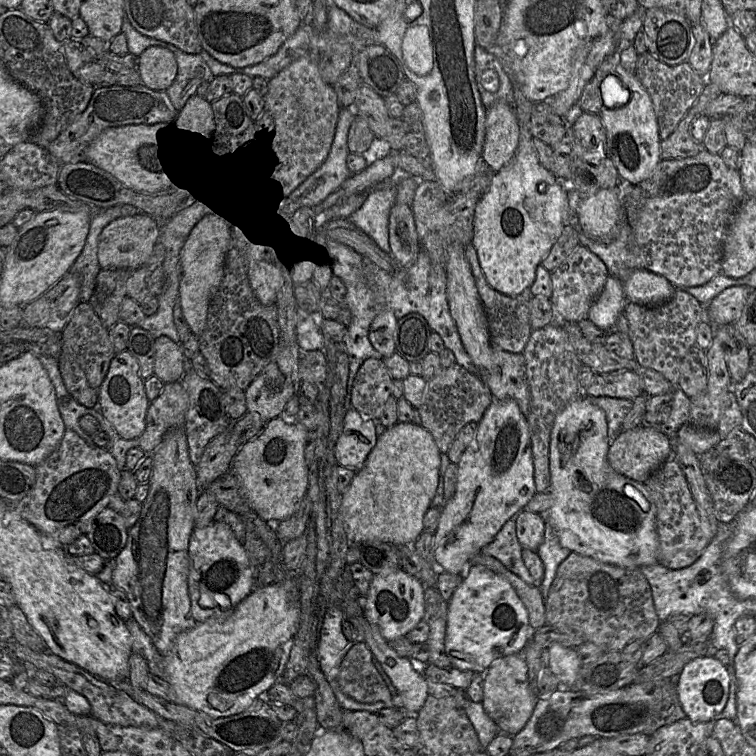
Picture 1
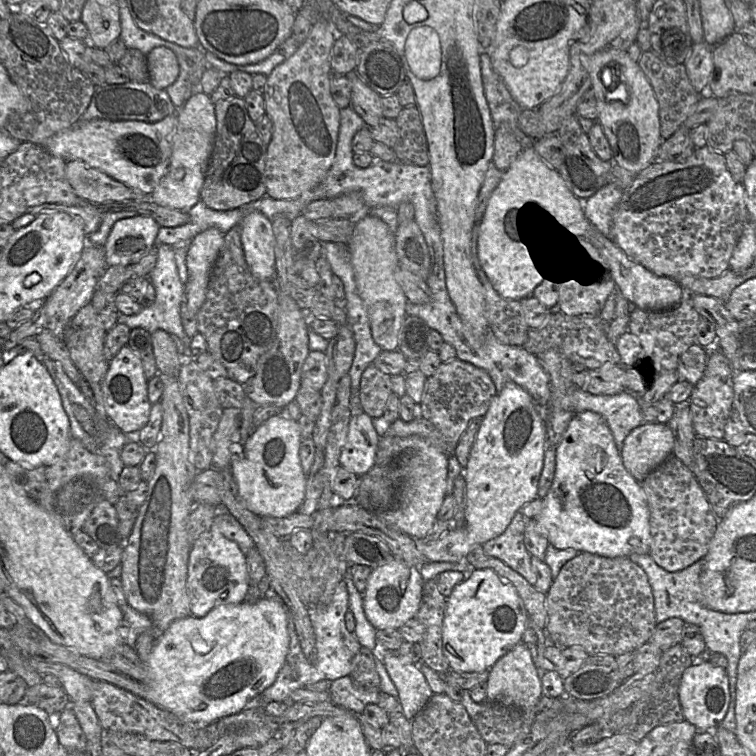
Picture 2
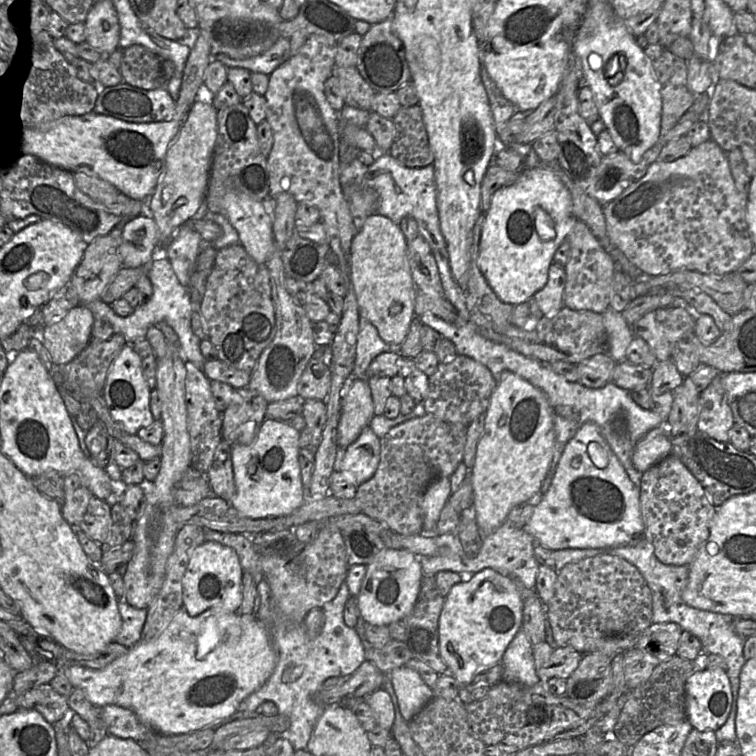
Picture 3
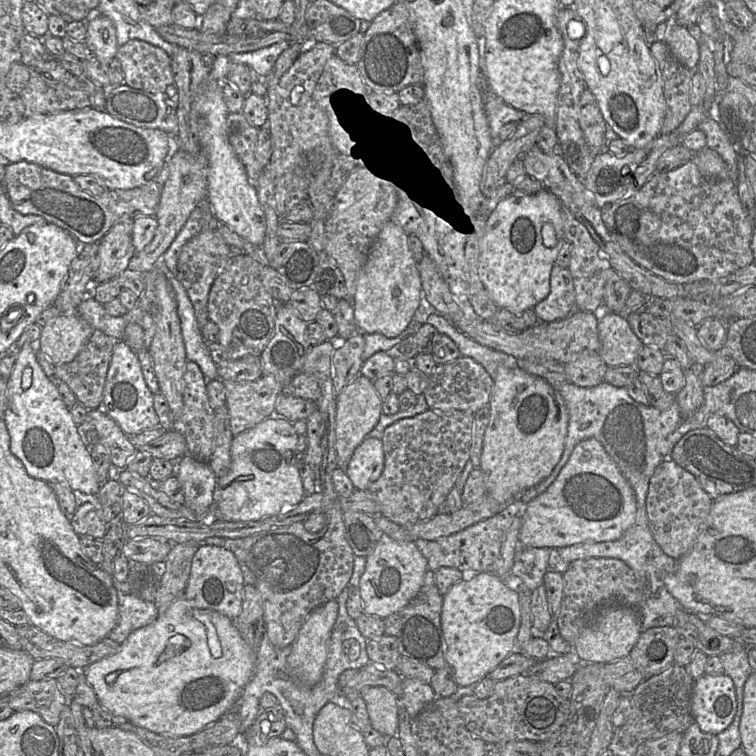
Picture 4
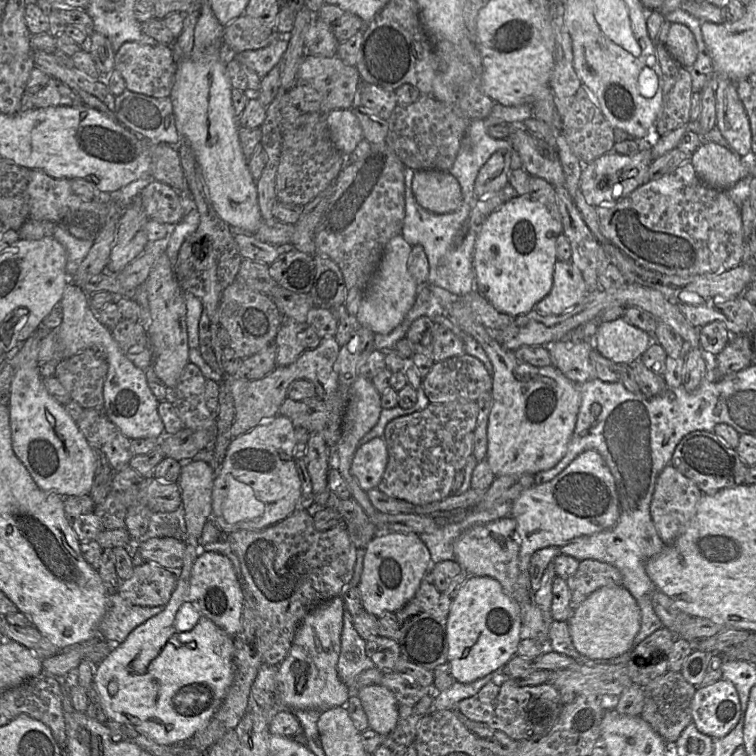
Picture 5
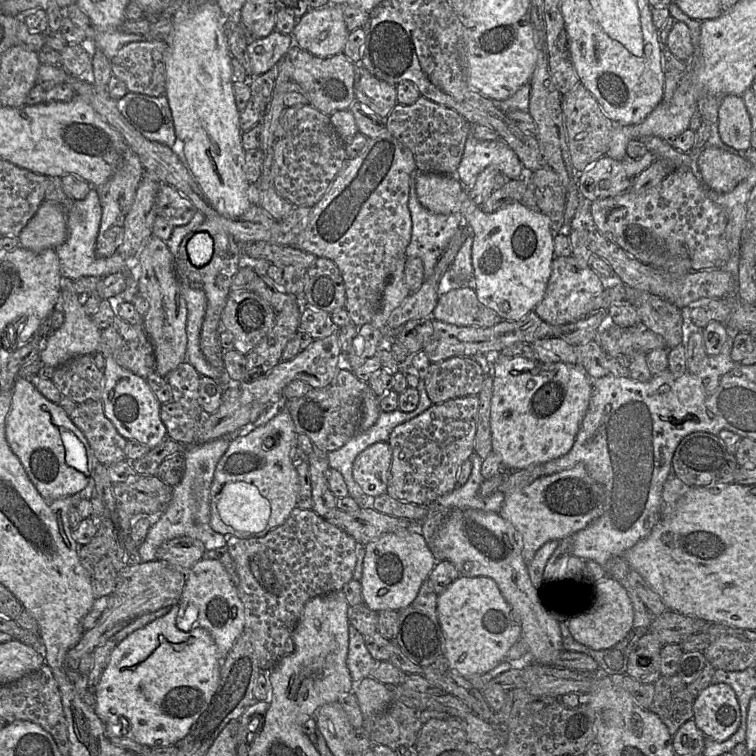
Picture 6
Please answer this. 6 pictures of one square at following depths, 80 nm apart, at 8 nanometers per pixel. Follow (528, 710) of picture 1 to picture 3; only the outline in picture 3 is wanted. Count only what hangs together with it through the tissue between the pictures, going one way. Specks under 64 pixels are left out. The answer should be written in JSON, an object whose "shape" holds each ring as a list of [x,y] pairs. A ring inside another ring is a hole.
{"shape":[[[520,628],[500,661],[503,667],[501,680],[518,683],[526,687],[534,686],[540,681],[536,673],[532,646]]]}

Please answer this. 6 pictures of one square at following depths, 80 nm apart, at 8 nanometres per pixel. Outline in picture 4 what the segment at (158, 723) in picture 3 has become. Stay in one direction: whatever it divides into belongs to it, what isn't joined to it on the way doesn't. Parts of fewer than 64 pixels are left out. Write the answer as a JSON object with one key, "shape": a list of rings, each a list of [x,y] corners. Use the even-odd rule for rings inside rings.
{"shape":[[[183,595],[175,600],[164,613],[158,615],[150,624],[133,631],[127,639],[120,644],[115,653],[79,670],[81,670],[95,691],[99,703],[114,717],[123,717],[135,726],[158,734],[171,737],[183,737],[195,734],[205,727],[212,725],[229,712],[251,679],[254,666],[255,653],[239,634],[234,620],[213,610],[194,608]]]}

